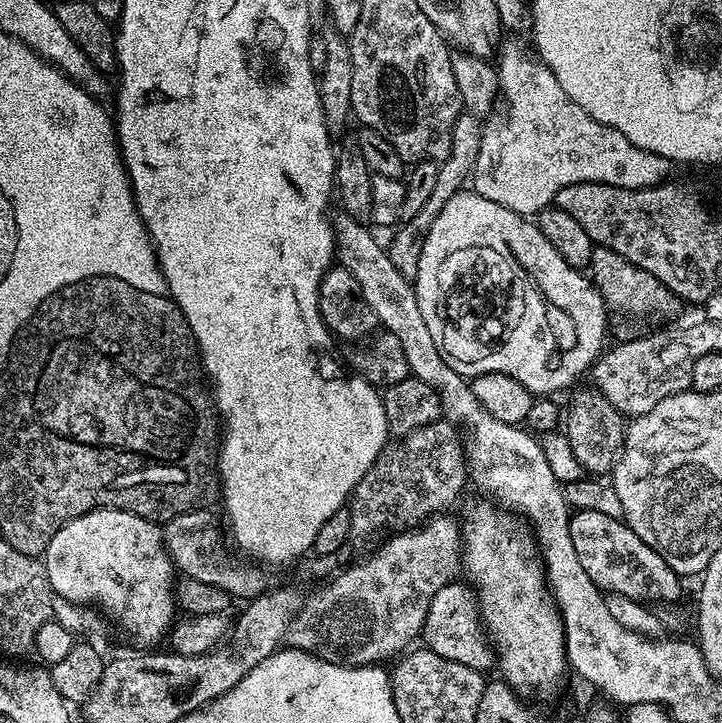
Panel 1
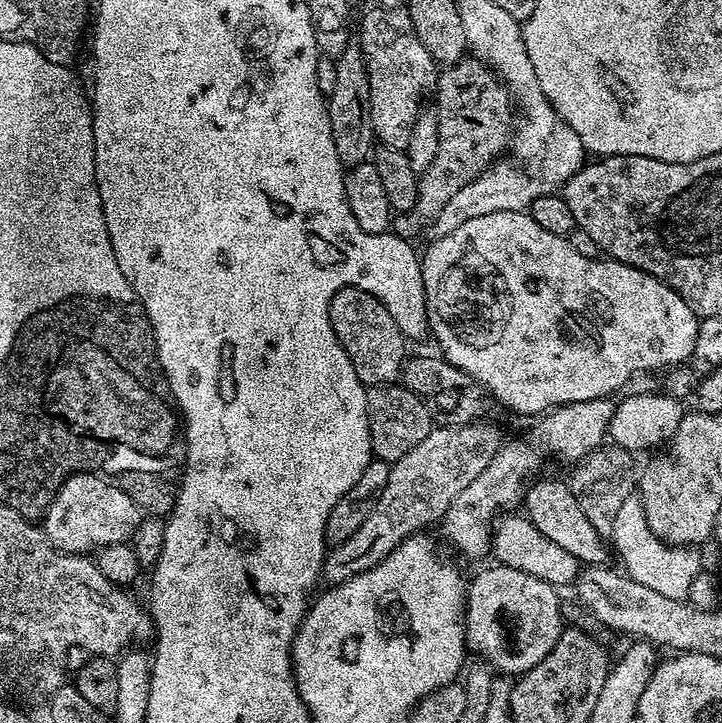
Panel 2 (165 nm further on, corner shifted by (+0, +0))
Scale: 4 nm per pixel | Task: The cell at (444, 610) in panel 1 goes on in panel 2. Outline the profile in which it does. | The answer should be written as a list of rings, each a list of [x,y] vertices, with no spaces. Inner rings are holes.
[[[497,563],[496,568],[488,568],[485,572],[480,572],[476,577],[471,577],[470,583],[466,588],[464,598],[464,642],[469,653],[472,652],[481,661],[486,662],[487,667],[495,670],[500,676],[511,676],[519,678],[524,673],[529,672],[534,666],[538,666],[538,662],[542,662],[542,658],[546,658],[546,654],[550,654],[550,650],[554,650],[554,646],[558,646],[558,638],[564,633],[566,621],[564,621],[564,612],[560,609],[560,596],[558,588],[542,578],[535,577],[534,574],[524,573],[522,570],[512,569],[508,565]]]

